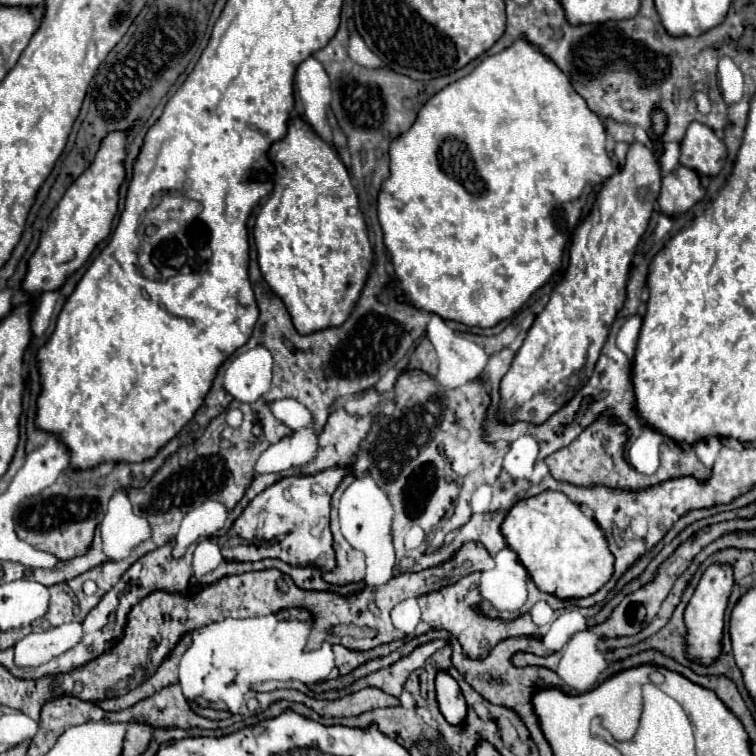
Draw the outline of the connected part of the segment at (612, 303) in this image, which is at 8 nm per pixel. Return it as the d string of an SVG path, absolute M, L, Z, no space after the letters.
M634 141L630 143L624 165L602 183L602 191L596 203L592 205L588 217L578 225L572 237L572 245L568 251L570 261L562 283L554 287L548 305L542 309L542 313L536 315L522 347L518 349L512 361L510 371L504 375L500 383L500 405L508 423L532 421L538 425L540 421L546 421L552 413L556 413L556 409L564 407L572 399L572 395L584 385L586 381L584 365L598 361L610 325L614 323L618 311L624 307L632 257L636 253L642 233L646 231L648 219L654 211L654 201L658 199L658 191L660 191L660 179L662 179L660 149Z

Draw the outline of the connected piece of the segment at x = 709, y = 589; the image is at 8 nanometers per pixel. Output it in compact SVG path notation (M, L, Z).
M712 563L704 571L704 575L686 607L686 613L684 613L684 621L688 625L688 657L690 659L696 659L700 663L712 663L720 655L724 611L728 605L732 585L734 585L734 571L732 571L730 563Z

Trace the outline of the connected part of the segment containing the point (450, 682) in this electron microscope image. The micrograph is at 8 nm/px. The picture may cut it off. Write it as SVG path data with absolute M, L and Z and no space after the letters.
M438 671L436 693L438 693L440 711L446 717L446 721L452 725L460 725L466 717L466 701L464 701L464 695L462 695L456 679L450 673Z

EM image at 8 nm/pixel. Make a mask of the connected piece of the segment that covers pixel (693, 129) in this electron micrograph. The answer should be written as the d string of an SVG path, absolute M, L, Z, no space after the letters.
M694 121L690 123L682 143L680 143L680 163L702 175L720 173L726 159L726 147L716 133Z

